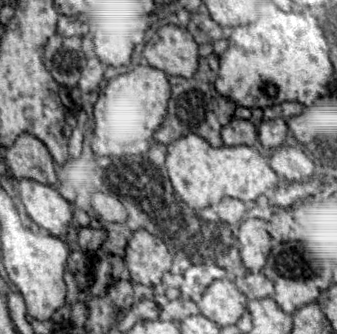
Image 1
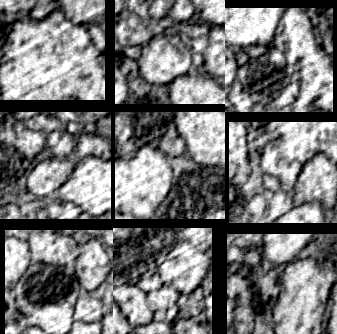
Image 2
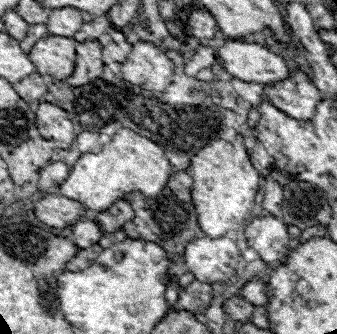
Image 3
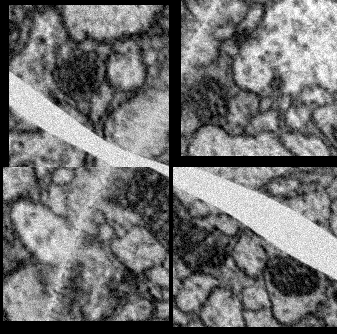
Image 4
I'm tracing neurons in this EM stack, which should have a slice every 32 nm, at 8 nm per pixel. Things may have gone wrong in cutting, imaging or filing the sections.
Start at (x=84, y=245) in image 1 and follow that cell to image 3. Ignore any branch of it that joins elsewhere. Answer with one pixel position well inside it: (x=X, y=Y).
(x=202, y=57)

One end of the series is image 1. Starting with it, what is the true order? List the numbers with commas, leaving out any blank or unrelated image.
1, 3, 2, 4

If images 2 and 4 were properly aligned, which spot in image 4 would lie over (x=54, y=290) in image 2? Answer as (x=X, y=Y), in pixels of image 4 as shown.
(x=288, y=280)

